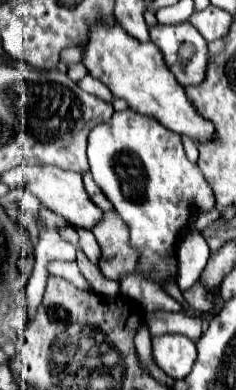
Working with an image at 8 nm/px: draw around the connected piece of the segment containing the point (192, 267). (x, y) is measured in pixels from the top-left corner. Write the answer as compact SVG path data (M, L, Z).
M193 226L185 228L177 246L179 246L177 248L177 262L179 262L177 286L181 292L185 292L199 280L199 274L203 272L211 250L207 246L207 240Z

